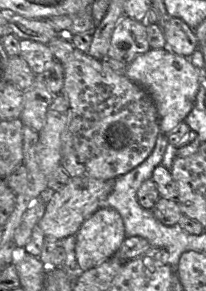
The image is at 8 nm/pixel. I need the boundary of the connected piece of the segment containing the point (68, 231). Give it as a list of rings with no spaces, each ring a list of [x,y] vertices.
[[[73,177],[60,190],[48,193],[45,207],[38,221],[45,237],[57,240],[75,236],[81,225],[100,207],[113,190],[114,180],[101,180],[90,177]]]

